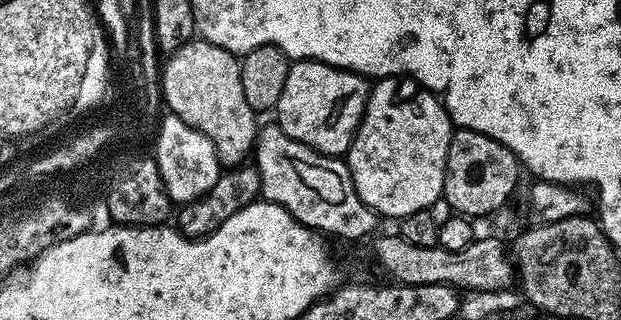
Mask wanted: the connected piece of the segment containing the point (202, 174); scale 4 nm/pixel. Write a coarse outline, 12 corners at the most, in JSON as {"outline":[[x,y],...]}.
{"outline":[[159,121],[152,157],[171,203],[204,196],[224,172],[212,140]]}

